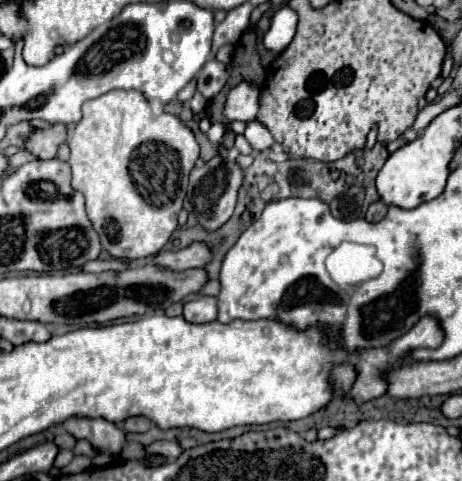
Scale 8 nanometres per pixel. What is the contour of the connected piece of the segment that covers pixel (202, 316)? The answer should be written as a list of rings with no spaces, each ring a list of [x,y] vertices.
[[[200,296],[184,304],[184,318],[194,324],[216,320],[216,312],[218,312],[216,298],[210,298],[210,296]]]

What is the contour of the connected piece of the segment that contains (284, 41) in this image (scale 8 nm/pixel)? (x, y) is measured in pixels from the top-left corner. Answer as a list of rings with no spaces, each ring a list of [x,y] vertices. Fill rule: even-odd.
[[[282,6],[272,16],[272,26],[264,34],[264,46],[272,52],[282,52],[292,42],[292,38],[296,34],[296,24],[298,24],[296,12],[288,6]]]

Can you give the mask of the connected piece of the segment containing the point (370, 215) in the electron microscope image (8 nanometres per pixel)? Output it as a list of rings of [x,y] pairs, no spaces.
[[[378,200],[378,202],[372,202],[372,204],[368,206],[366,220],[370,220],[370,222],[378,222],[378,220],[382,220],[382,218],[386,216],[386,212],[388,212],[388,206],[386,206],[382,200]]]

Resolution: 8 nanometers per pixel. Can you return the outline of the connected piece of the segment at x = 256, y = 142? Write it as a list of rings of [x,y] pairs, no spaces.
[[[250,120],[246,122],[246,130],[244,130],[246,140],[250,142],[250,146],[258,152],[268,150],[274,144],[274,138],[270,134],[270,130],[260,122],[260,120]]]

